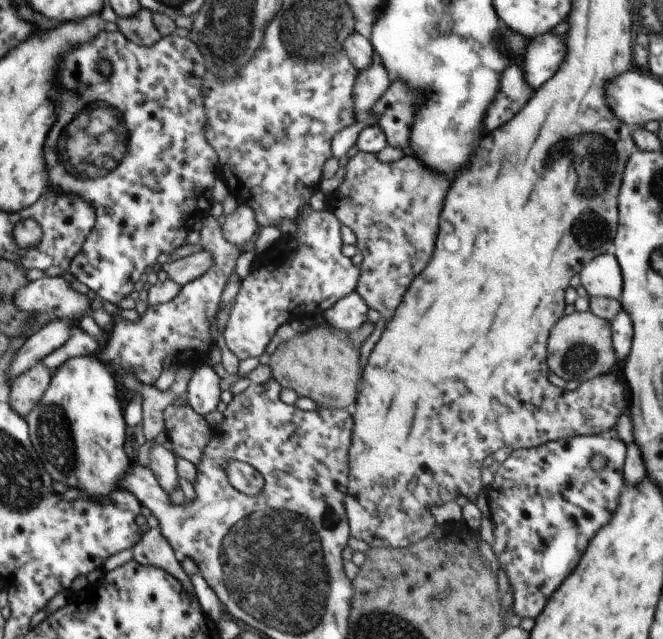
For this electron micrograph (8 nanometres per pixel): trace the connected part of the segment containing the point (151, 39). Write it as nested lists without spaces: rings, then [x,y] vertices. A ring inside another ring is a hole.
[[[142,7],[134,16],[118,17],[115,23],[128,40],[149,47],[162,38],[151,13],[147,8]]]

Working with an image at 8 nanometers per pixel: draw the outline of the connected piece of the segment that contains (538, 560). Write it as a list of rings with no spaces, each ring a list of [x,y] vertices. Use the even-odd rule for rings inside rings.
[[[576,435],[568,437],[567,439],[560,439],[557,441],[550,441],[548,444],[543,444],[537,447],[530,447],[529,449],[514,449],[510,456],[501,463],[498,470],[494,474],[494,482],[490,486],[486,487],[487,500],[489,502],[489,516],[493,524],[494,542],[489,545],[491,548],[487,550],[490,560],[494,564],[504,569],[506,576],[508,576],[509,583],[512,587],[513,602],[510,607],[513,614],[518,614],[520,618],[538,618],[538,615],[544,610],[546,603],[550,596],[554,594],[554,591],[570,574],[572,574],[572,568],[578,566],[580,562],[580,556],[584,554],[588,542],[596,536],[596,532],[600,528],[604,528],[610,518],[614,516],[616,512],[616,506],[618,506],[618,498],[620,498],[620,492],[624,488],[623,466],[625,463],[625,456],[627,455],[627,448],[620,439],[603,438],[601,435]],[[592,454],[602,454],[608,460],[606,468],[602,472],[594,472],[590,467],[590,458]]]

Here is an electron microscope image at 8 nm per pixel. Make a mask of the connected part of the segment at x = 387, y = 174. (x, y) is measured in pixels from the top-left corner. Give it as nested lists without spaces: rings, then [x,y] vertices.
[[[358,151],[345,169],[343,181],[329,197],[330,210],[341,224],[352,229],[356,235],[355,246],[363,256],[355,291],[369,308],[380,312],[388,322],[412,278],[420,274],[432,258],[438,236],[438,216],[450,180],[409,155],[385,163],[375,154]]]

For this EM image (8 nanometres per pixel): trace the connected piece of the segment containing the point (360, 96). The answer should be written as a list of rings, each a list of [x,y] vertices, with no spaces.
[[[379,58],[357,74],[353,88],[353,105],[356,118],[369,114],[370,107],[387,91],[392,78]]]

